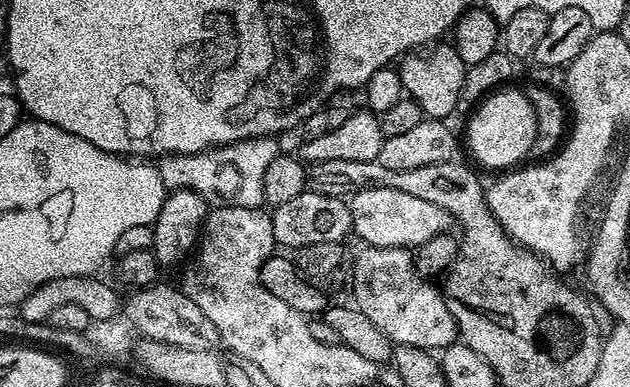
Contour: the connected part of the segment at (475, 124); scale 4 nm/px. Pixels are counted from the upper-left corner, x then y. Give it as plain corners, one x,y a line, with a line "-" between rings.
510,87
502,88
500,91
494,91
489,94
488,97
484,98
476,106
475,112
468,118
469,121
469,149
474,153
475,156
478,157
479,160
482,161
483,164
486,165
489,169
501,169
500,171
508,170
510,167
516,166
518,163
516,161
526,160
529,157
529,148
533,146
533,140
535,139
535,135
537,134
537,124
535,123
535,111
531,107
531,103
526,99
524,92
520,88
518,89
509,89

